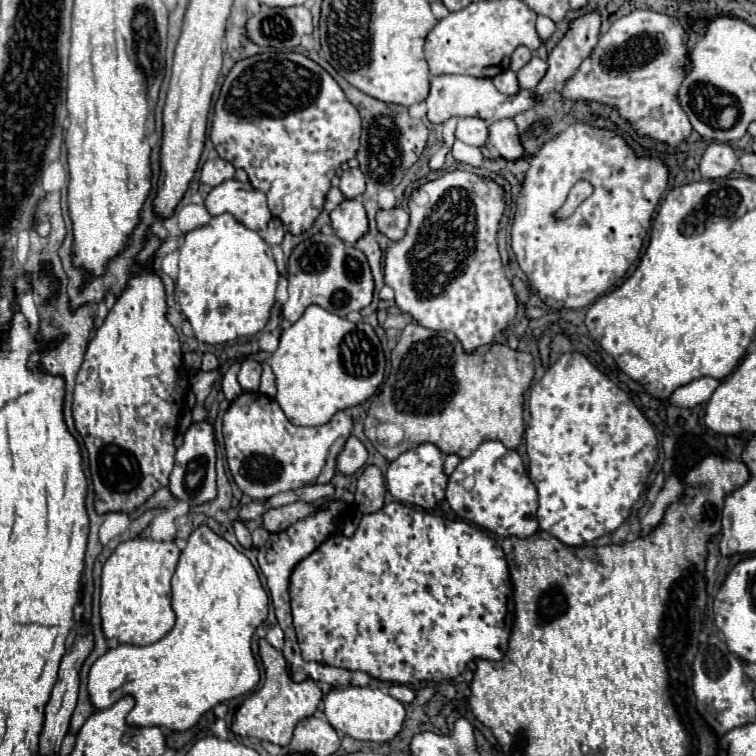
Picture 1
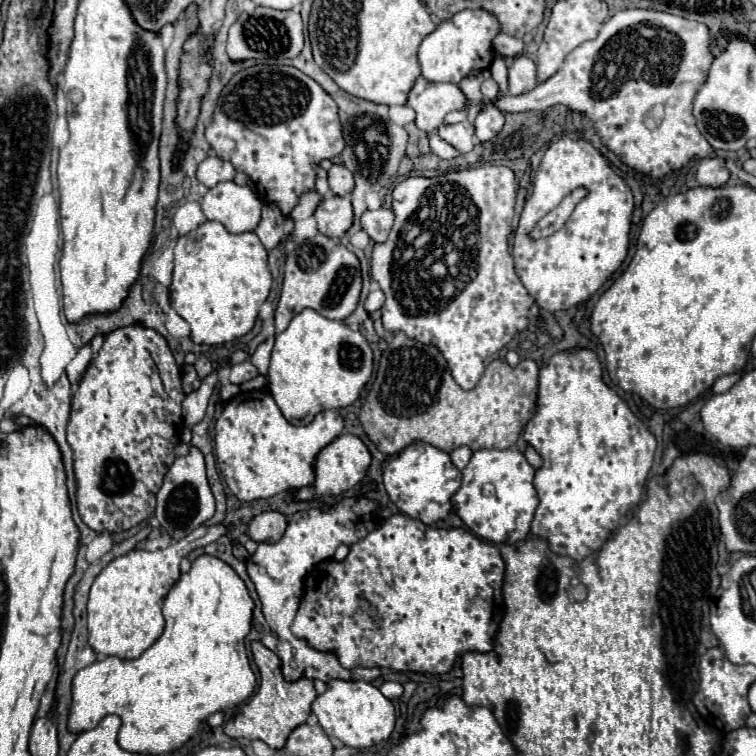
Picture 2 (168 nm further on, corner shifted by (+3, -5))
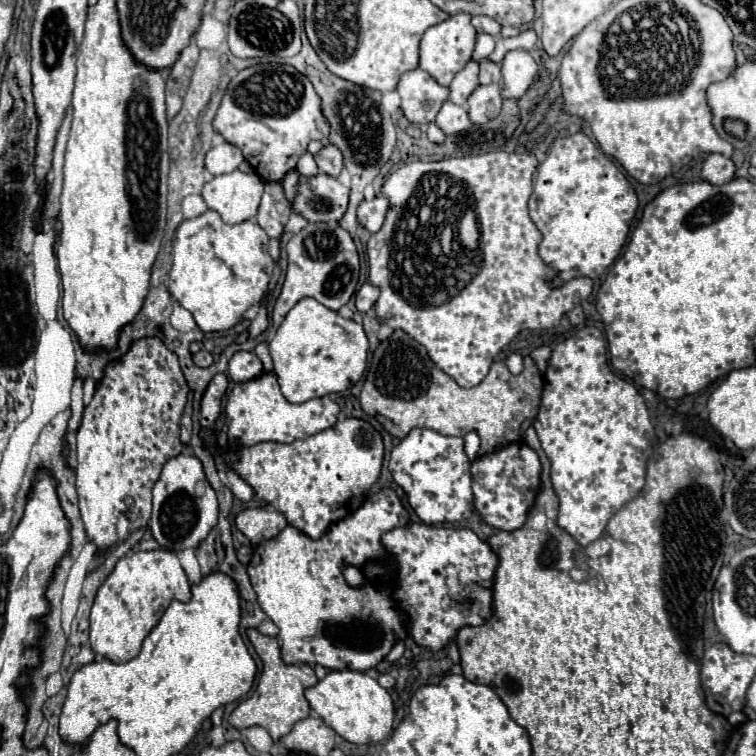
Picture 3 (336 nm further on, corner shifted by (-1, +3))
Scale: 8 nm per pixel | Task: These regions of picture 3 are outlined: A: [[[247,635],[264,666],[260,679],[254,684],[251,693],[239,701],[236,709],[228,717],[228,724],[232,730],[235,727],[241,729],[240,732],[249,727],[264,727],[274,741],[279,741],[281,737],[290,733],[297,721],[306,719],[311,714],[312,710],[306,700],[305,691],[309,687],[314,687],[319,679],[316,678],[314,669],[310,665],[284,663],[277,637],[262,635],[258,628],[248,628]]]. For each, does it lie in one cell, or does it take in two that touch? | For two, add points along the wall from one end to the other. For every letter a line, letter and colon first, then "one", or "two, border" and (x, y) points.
A: one

